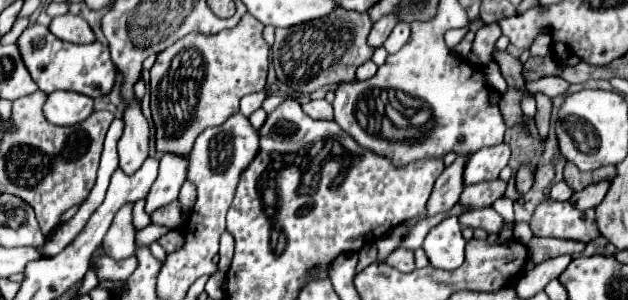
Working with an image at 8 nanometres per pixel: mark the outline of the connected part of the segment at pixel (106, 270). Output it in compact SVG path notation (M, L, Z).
M102 253L98 263L98 279L110 279L110 281L126 281L132 271L136 269L136 257L128 257L124 261L114 261Z

